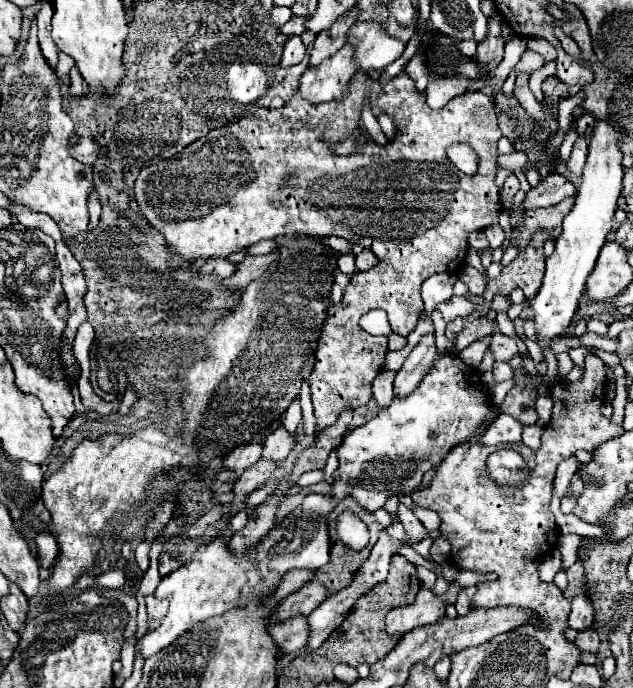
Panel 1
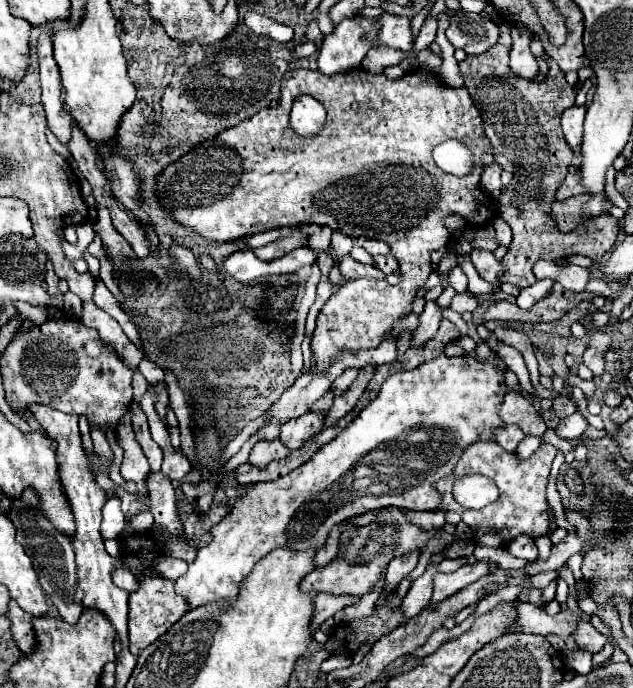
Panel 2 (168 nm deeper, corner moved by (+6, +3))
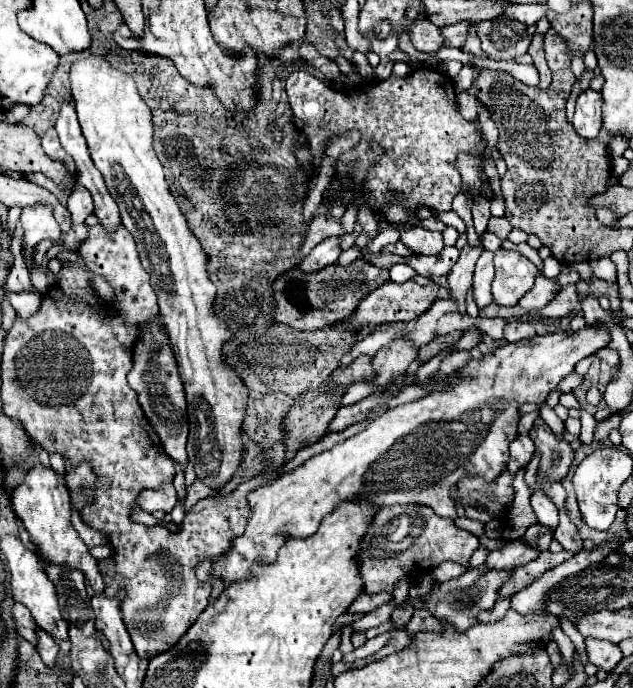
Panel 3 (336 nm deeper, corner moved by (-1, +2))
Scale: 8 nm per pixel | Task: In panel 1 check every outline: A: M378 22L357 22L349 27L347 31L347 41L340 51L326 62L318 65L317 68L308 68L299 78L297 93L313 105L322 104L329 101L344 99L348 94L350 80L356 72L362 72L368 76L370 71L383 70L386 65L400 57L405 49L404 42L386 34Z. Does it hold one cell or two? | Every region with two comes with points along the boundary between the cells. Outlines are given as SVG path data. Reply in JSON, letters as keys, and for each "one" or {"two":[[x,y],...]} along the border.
{"A":{"two":[[346,44],[351,47],[352,57],[359,71]]}}

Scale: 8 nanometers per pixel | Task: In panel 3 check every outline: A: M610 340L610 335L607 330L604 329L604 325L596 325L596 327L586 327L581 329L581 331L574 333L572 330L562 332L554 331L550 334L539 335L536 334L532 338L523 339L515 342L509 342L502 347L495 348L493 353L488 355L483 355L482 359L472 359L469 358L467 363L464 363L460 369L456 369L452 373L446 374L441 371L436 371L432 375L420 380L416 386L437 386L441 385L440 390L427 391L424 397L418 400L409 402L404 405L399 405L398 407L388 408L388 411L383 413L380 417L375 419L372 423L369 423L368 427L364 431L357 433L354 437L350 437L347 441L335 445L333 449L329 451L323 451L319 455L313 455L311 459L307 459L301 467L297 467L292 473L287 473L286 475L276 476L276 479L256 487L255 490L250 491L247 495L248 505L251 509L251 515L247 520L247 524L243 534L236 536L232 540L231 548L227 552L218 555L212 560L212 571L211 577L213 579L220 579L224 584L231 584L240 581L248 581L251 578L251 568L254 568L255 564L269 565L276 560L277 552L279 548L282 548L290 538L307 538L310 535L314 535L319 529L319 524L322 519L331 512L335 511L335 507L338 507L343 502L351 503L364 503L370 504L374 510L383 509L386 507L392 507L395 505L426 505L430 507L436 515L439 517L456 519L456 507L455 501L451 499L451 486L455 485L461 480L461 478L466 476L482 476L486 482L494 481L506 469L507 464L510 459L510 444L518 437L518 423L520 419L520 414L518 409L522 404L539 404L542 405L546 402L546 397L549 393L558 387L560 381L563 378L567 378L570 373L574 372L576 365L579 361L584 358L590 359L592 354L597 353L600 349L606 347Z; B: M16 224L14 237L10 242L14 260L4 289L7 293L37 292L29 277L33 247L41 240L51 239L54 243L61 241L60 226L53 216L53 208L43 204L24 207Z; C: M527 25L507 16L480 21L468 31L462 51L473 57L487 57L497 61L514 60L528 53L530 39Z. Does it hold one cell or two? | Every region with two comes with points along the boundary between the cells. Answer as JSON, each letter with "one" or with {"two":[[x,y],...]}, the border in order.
{"A":"one","B":{"two":[[19,221],[21,227],[20,252],[28,270]]},"C":{"two":[[474,26],[479,48],[486,56]]}}

